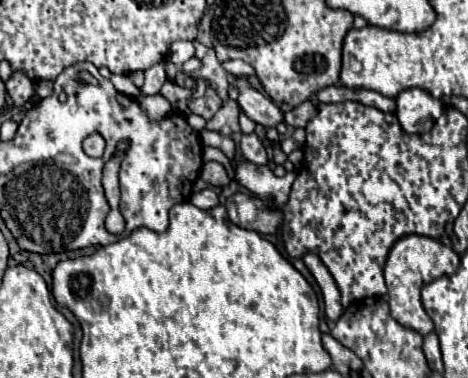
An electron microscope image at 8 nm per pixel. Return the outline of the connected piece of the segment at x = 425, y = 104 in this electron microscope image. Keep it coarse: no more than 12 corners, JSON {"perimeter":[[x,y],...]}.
{"perimeter":[[422,89],[396,97],[396,117],[406,133],[438,119],[442,103]]}

